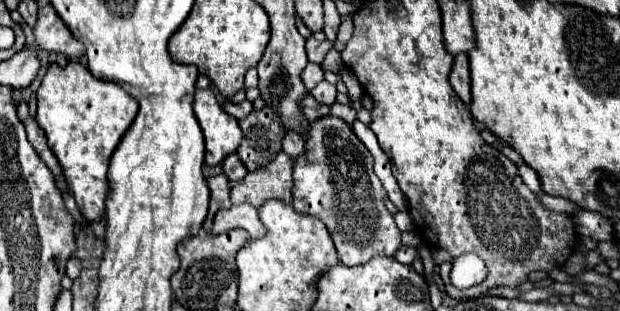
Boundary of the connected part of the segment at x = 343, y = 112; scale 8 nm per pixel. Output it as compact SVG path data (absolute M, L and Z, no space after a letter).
M334 103L334 107L330 107L330 113L336 115L336 117L342 117L346 123L352 125L352 121L356 119L356 109L352 105L340 105L340 103Z

